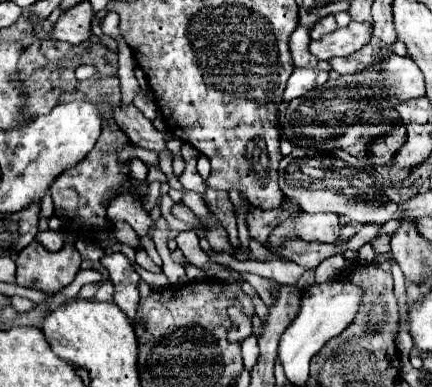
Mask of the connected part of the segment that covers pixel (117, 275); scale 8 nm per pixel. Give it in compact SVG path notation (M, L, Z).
M112 253L112 255L104 255L100 259L100 263L104 265L104 269L108 271L108 279L114 283L114 303L130 317L134 319L136 313L136 305L138 305L138 281L140 275L134 271L134 267L130 265L128 257L124 253Z

